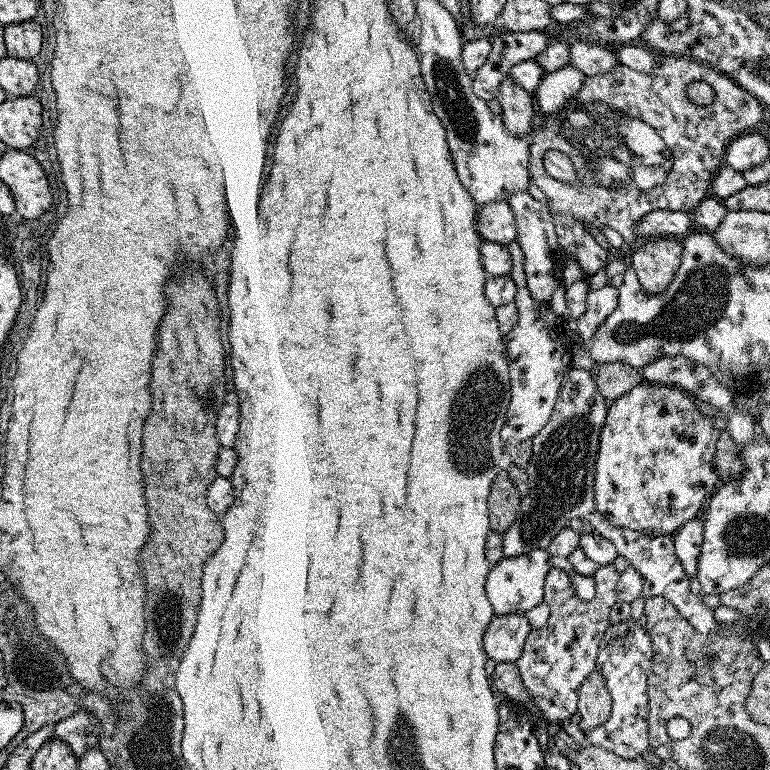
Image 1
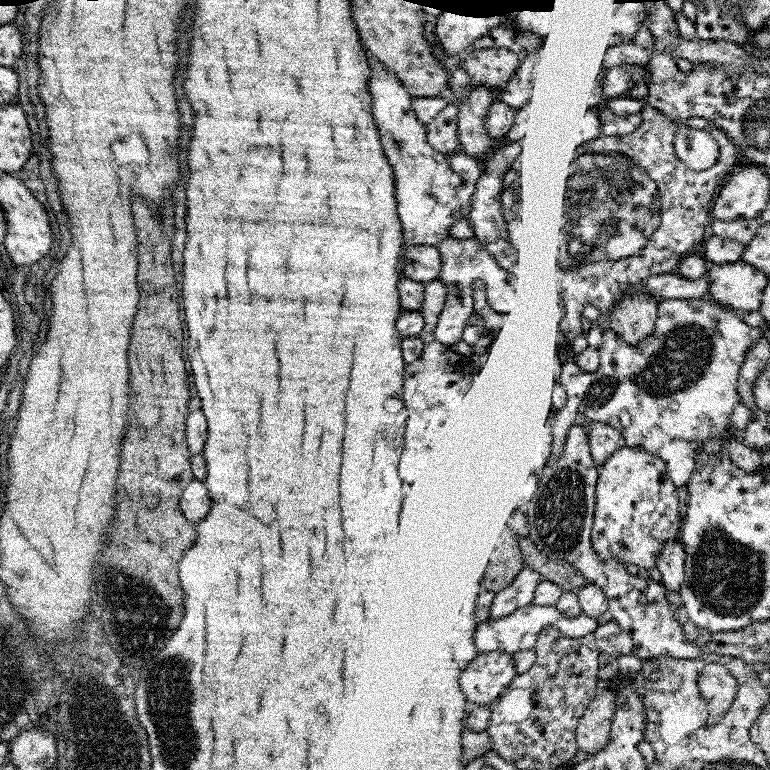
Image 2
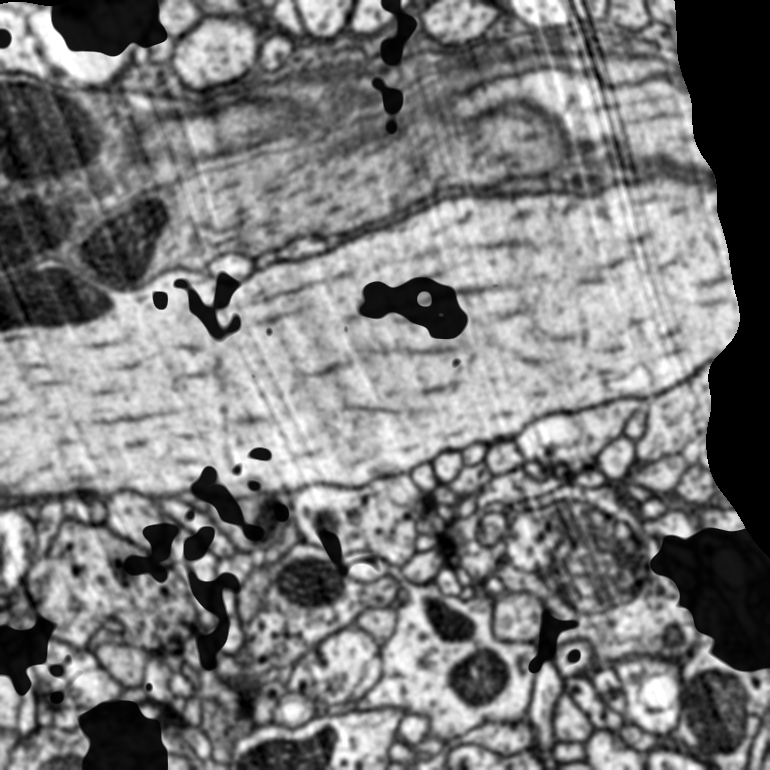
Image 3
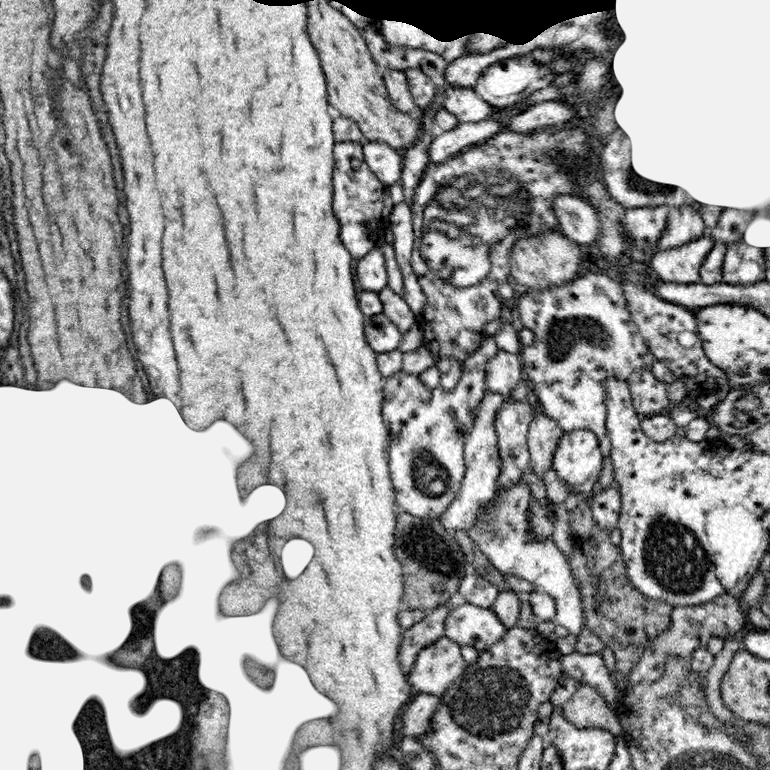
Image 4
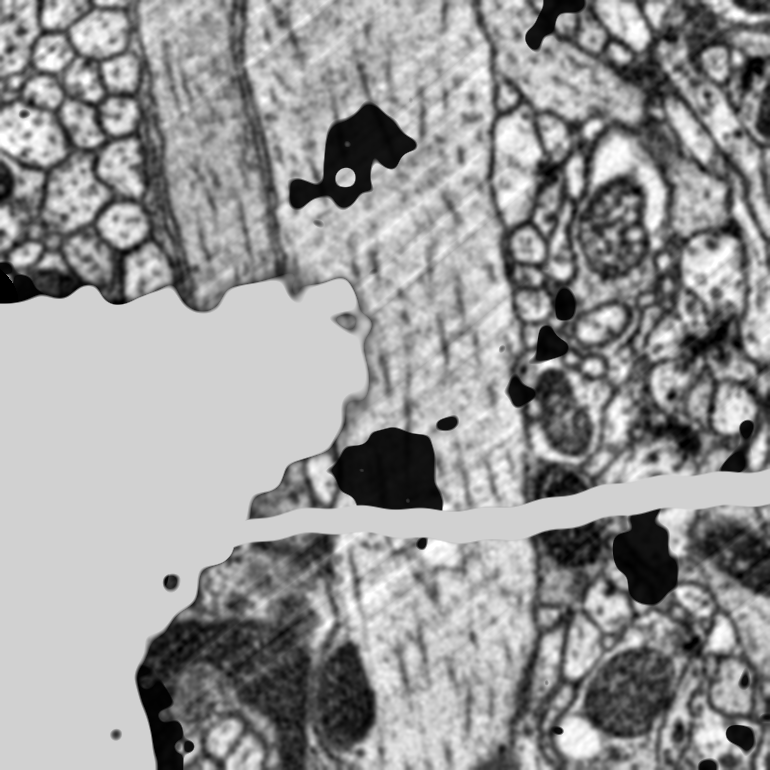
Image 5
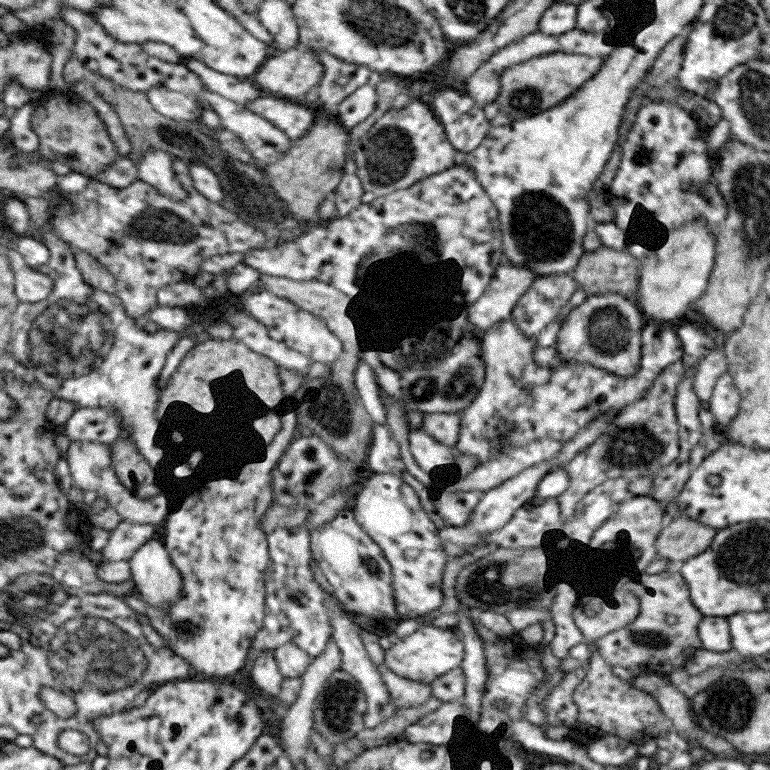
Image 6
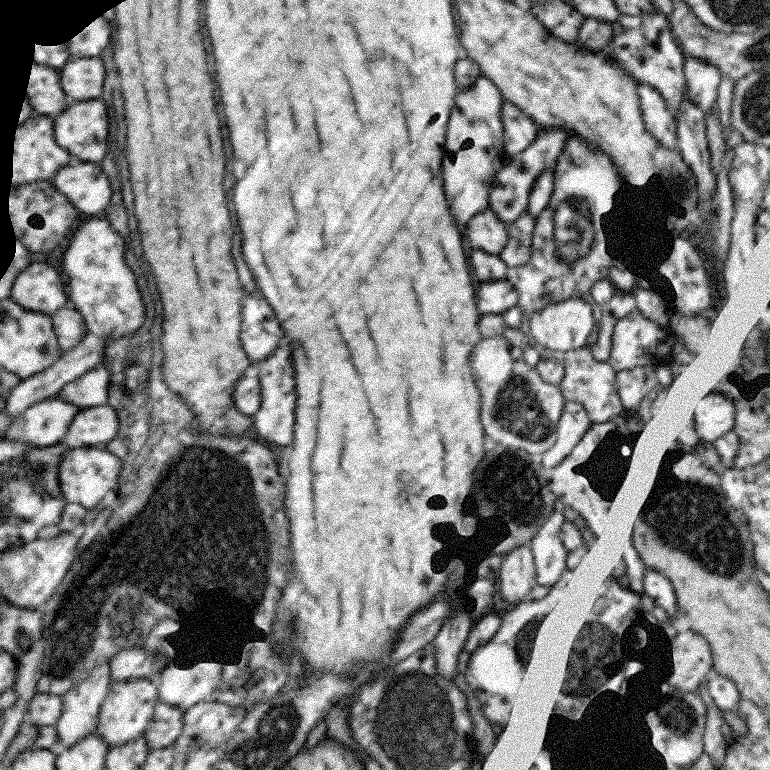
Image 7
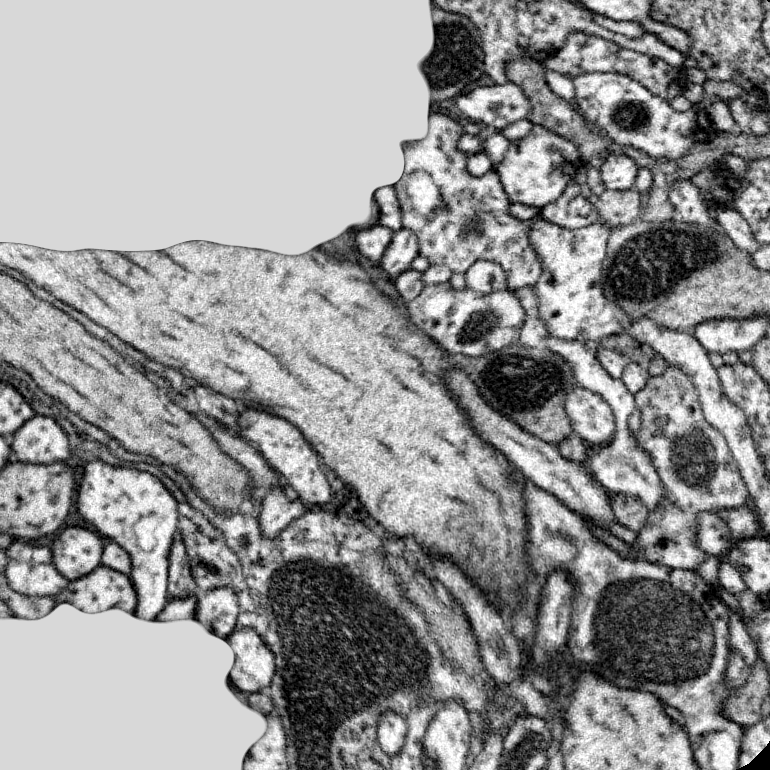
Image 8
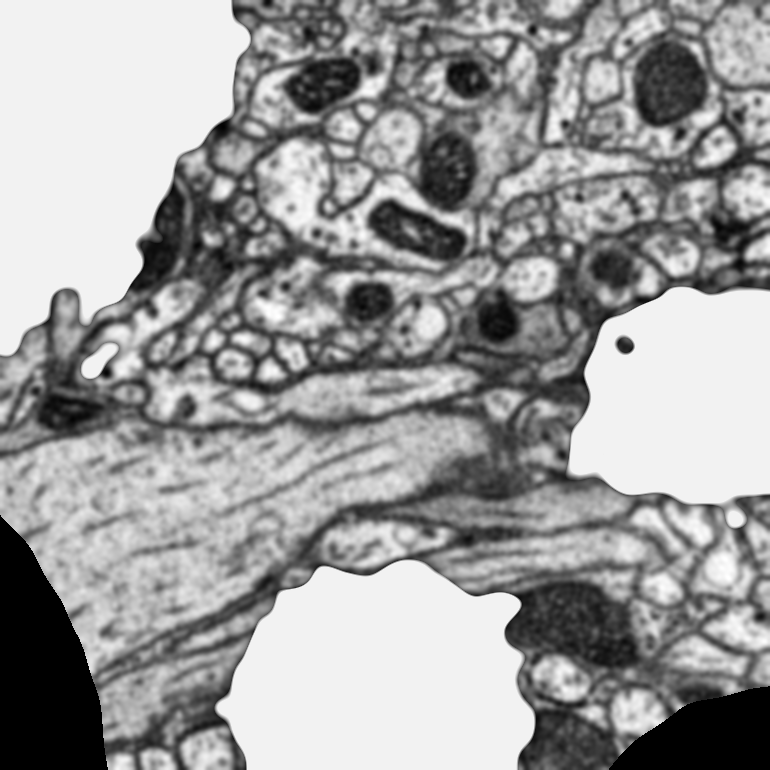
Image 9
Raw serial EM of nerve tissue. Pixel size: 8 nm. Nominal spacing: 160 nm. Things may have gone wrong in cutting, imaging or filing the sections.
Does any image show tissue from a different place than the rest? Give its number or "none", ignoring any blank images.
6

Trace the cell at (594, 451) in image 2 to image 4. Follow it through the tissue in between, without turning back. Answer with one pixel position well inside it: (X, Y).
(544, 434)

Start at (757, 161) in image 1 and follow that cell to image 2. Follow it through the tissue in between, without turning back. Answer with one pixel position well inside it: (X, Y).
(744, 195)

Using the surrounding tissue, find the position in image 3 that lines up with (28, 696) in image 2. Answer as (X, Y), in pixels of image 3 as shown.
(0, 163)

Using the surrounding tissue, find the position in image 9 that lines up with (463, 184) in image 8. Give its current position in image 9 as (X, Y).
(270, 260)

